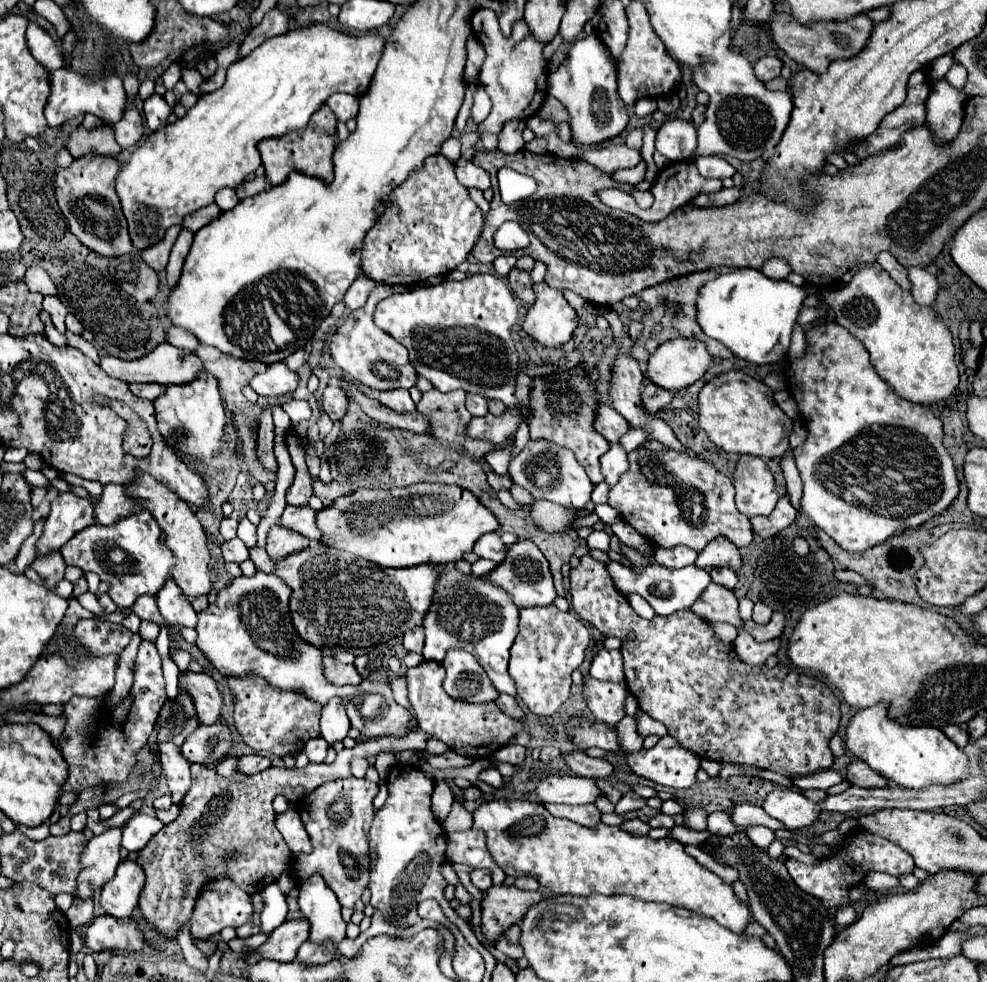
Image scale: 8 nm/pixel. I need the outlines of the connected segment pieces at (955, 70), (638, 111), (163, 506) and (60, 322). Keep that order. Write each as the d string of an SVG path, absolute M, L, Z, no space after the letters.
M956 64L956 66L950 68L950 72L946 74L946 78L948 78L948 82L950 82L952 86L956 86L956 88L964 88L966 72L968 72L968 70L966 70L962 64Z
M642 98L642 100L638 100L638 102L634 104L634 114L636 114L638 118L646 118L646 116L654 114L656 108L658 108L658 104L656 104L654 98Z
M138 474L138 482L130 482L126 486L132 492L132 496L144 500L146 510L156 518L160 530L166 534L166 546L176 556L176 566L172 570L172 578L180 586L184 598L192 604L194 598L210 594L212 580L210 580L210 570L208 570L210 552L206 548L206 534L204 534L196 514L190 510L190 506L186 502L182 502L176 494L172 494L164 484L156 482L148 474Z
M44 296L44 308L46 312L52 316L52 322L54 326L60 330L60 332L66 332L66 324L64 324L64 318L68 314L68 310L62 306L60 298L58 296Z

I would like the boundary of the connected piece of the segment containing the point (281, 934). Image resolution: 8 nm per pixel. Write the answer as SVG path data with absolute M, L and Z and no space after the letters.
M288 920L282 926L278 926L268 940L254 950L248 950L244 956L246 964L256 964L260 958L266 960L276 960L276 962L292 962L296 958L296 952L300 944L308 940L310 934L310 924L308 920Z

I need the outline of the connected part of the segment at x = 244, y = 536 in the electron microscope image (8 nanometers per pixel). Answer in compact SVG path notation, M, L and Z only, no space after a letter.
M244 518L244 520L240 522L240 526L238 526L238 538L240 538L248 548L254 548L254 546L256 546L256 526L254 526L248 518Z

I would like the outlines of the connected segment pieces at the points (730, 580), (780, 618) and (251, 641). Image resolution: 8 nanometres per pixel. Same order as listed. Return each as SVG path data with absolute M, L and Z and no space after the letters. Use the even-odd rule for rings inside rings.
M712 568L710 576L714 582L726 586L728 590L732 590L736 586L736 574L730 568Z
M774 612L772 614L772 620L764 626L760 624L754 624L754 622L744 622L744 628L754 636L754 640L774 640L782 634L782 628L784 628L784 614L782 612Z
M258 570L254 576L234 578L234 582L228 588L218 592L216 602L198 614L196 646L224 676L248 676L248 674L262 676L274 688L300 692L322 706L328 704L328 700L332 700L334 696L340 696L344 700L352 728L360 730L360 734L366 738L408 734L410 712L396 704L392 696L392 688L386 680L382 682L364 680L358 686L328 684L324 676L324 666L322 666L322 658L324 658L322 648L316 648L314 644L306 644L306 640L298 636L292 624L292 614L288 606L290 596L292 596L292 588L276 574L266 574ZM368 694L378 694L382 698L382 704L372 720L362 718L362 712L360 712L362 702ZM354 698L358 698L358 706L352 704Z

